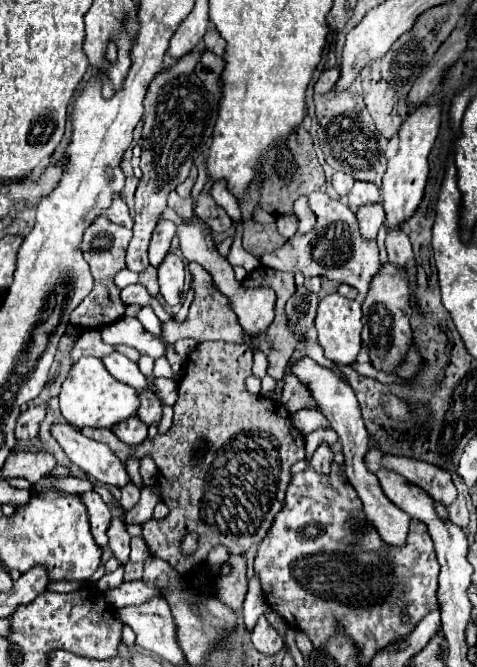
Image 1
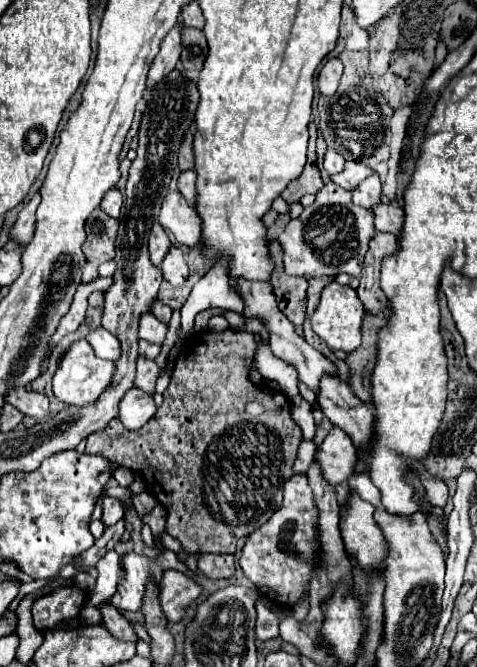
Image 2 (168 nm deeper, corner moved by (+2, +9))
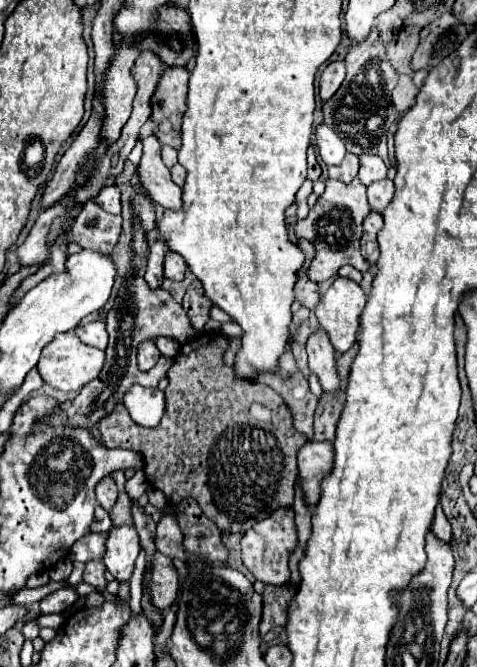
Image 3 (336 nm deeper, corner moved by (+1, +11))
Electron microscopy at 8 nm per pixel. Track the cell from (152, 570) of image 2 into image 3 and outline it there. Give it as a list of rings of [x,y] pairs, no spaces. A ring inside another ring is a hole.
[[[135,525],[111,527],[105,545],[107,545],[107,551],[103,553],[103,563],[107,571],[117,581],[129,581],[135,569],[135,559],[141,549]]]

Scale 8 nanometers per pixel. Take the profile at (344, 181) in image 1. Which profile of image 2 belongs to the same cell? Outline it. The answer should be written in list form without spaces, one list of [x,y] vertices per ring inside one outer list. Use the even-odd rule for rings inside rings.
[[[332,149],[326,151],[326,157],[324,157],[324,169],[328,171],[328,175],[342,173],[344,163],[346,163],[346,159],[344,159],[340,153],[336,153],[336,151],[332,151]]]

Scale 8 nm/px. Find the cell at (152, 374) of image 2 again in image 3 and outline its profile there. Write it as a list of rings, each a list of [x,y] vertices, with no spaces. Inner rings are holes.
[[[147,339],[147,341],[143,341],[137,347],[137,359],[139,359],[139,369],[141,371],[149,371],[151,367],[155,367],[155,363],[159,361],[159,357],[161,357],[161,353],[155,347],[153,339]]]

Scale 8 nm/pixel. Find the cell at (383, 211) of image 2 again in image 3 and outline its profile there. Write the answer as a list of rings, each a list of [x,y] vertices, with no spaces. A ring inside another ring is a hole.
[[[383,179],[383,181],[371,183],[371,187],[367,187],[367,197],[369,197],[371,209],[383,213],[383,209],[393,199],[393,181],[391,179]]]

